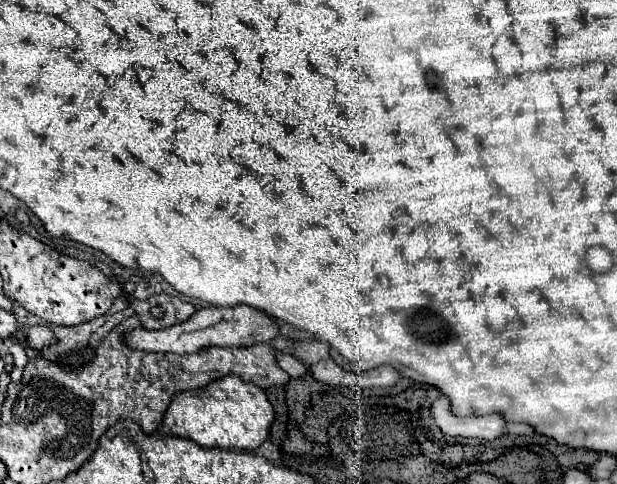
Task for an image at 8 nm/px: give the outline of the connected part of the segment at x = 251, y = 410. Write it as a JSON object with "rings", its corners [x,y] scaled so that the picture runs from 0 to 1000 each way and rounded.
{"rings":[[[366,777],[321,806],[288,810],[272,839],[266,876],[282,901],[301,901],[331,926],[386,926],[412,930],[438,897],[444,872],[444,843],[434,831],[425,802],[389,785],[386,777]]]}

